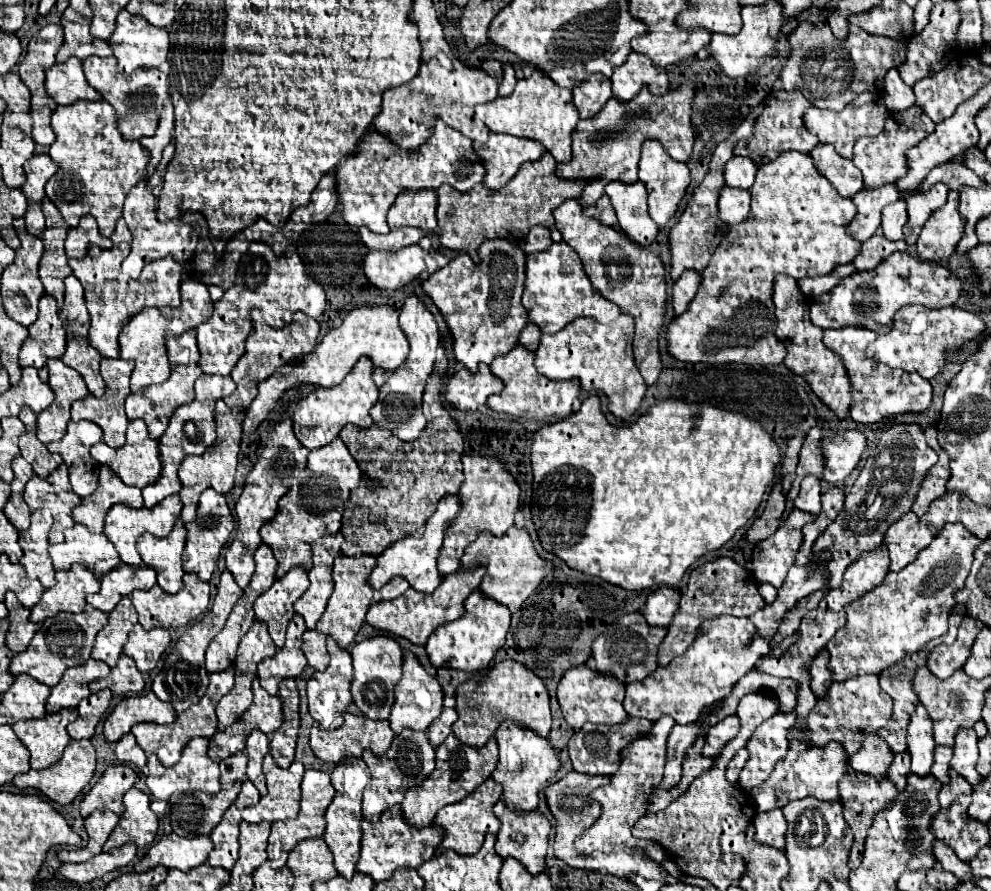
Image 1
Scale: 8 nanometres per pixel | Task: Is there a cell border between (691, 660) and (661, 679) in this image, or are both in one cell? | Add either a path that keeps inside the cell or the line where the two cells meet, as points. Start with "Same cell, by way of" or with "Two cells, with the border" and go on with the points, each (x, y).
Same cell, by way of (677, 671)

